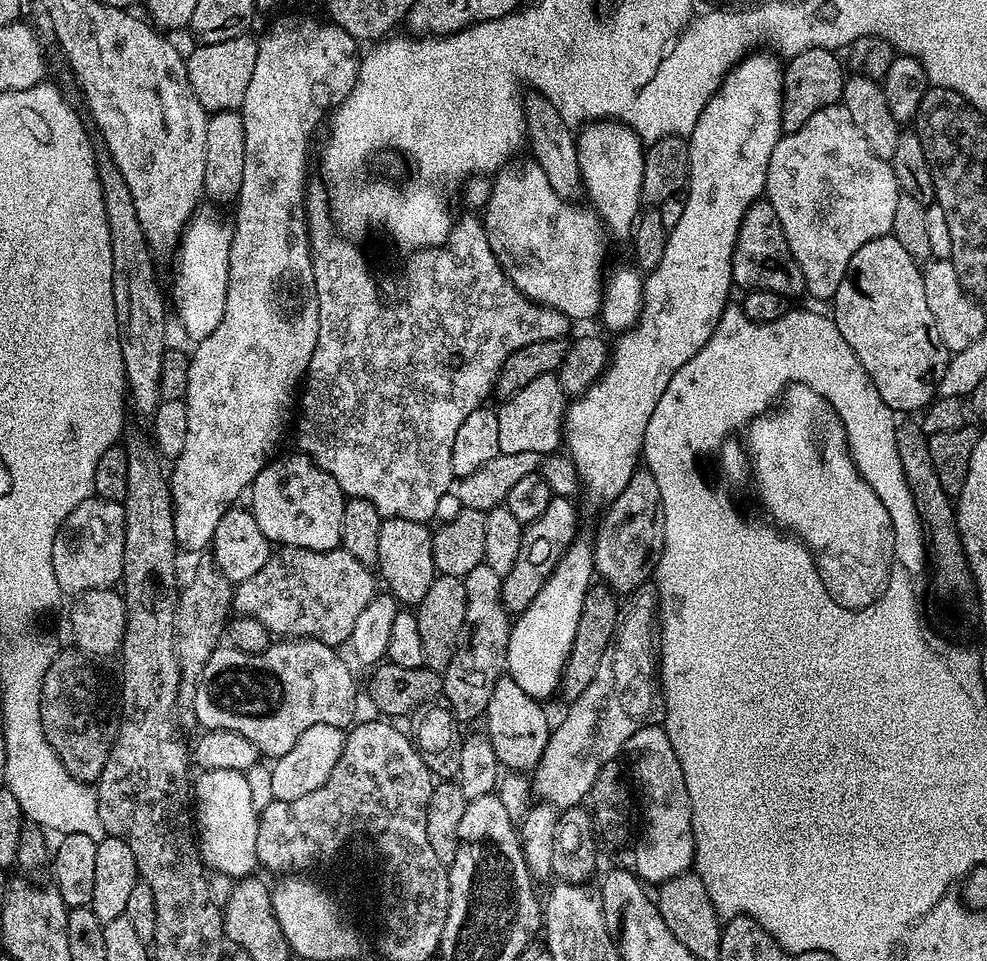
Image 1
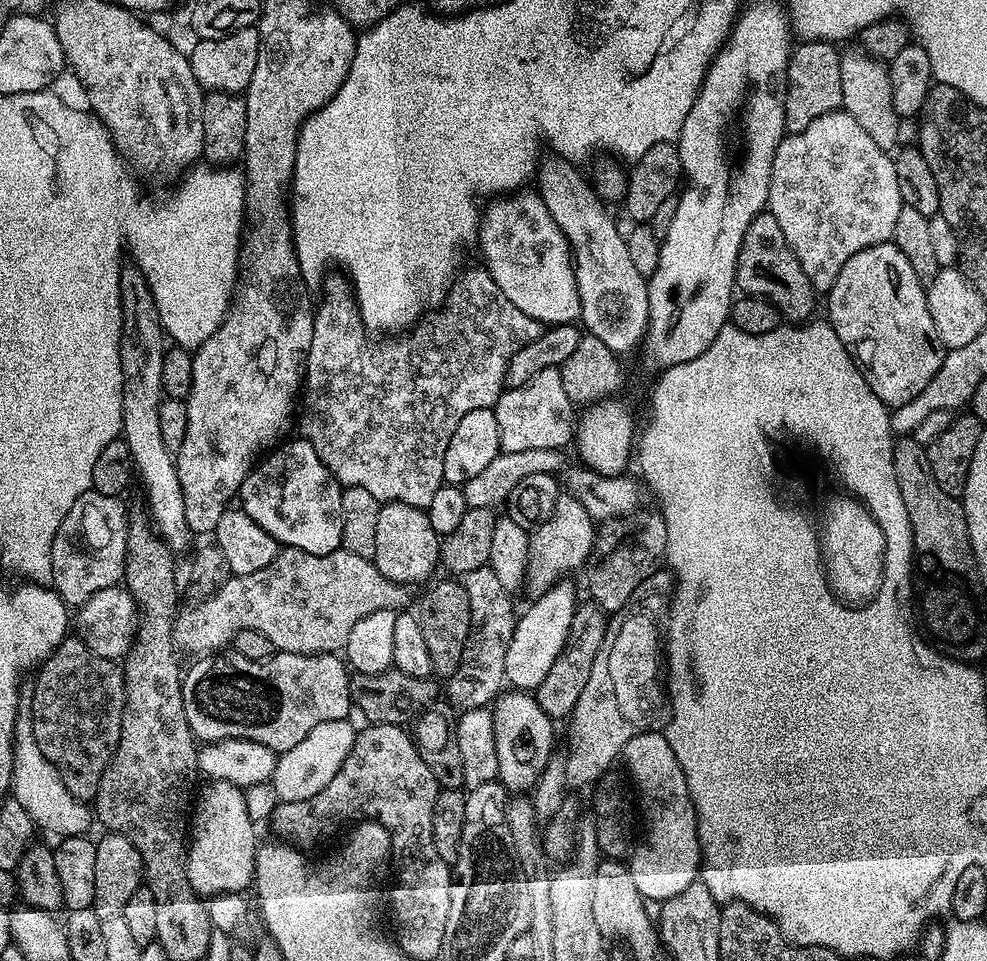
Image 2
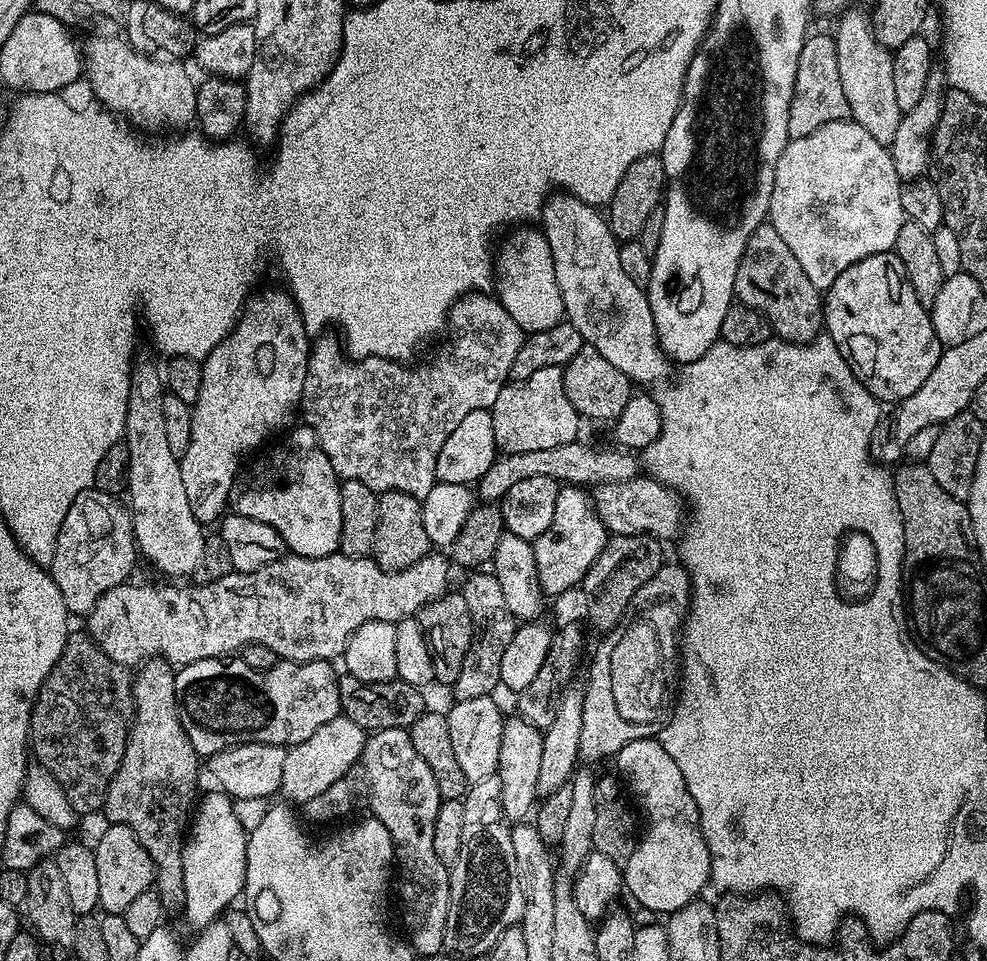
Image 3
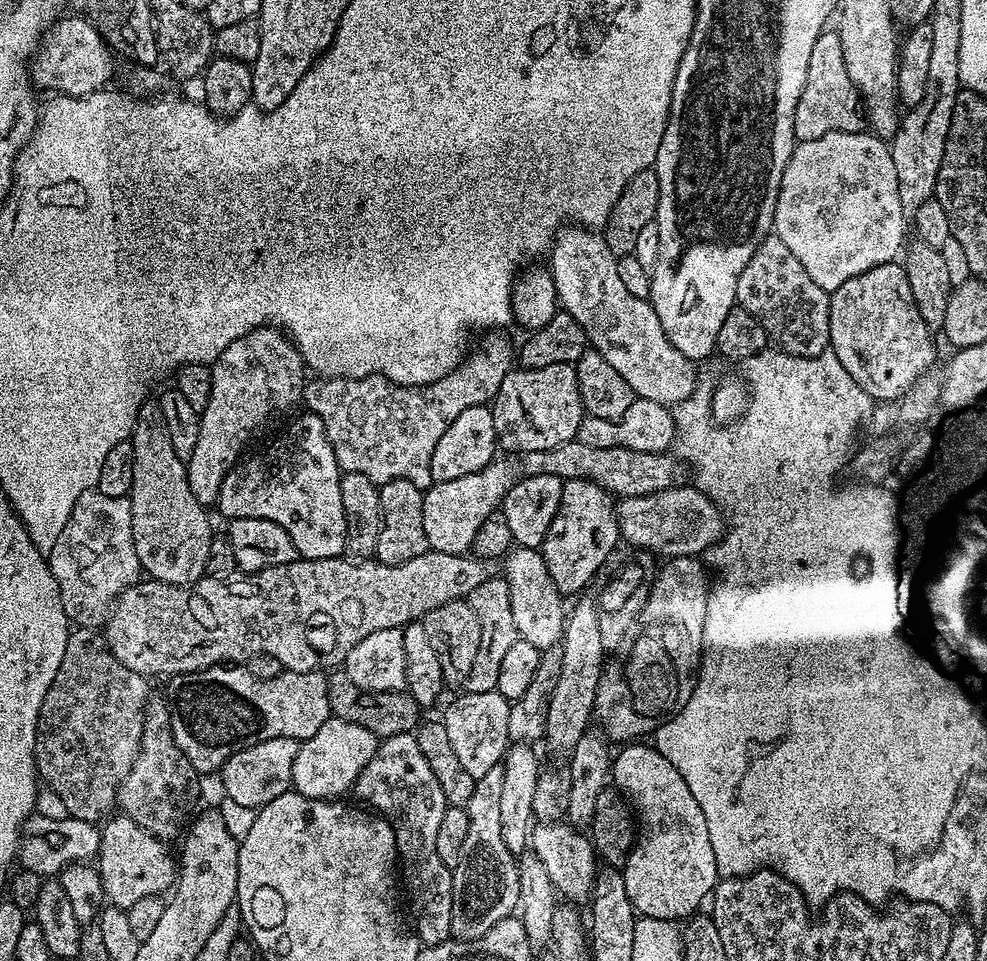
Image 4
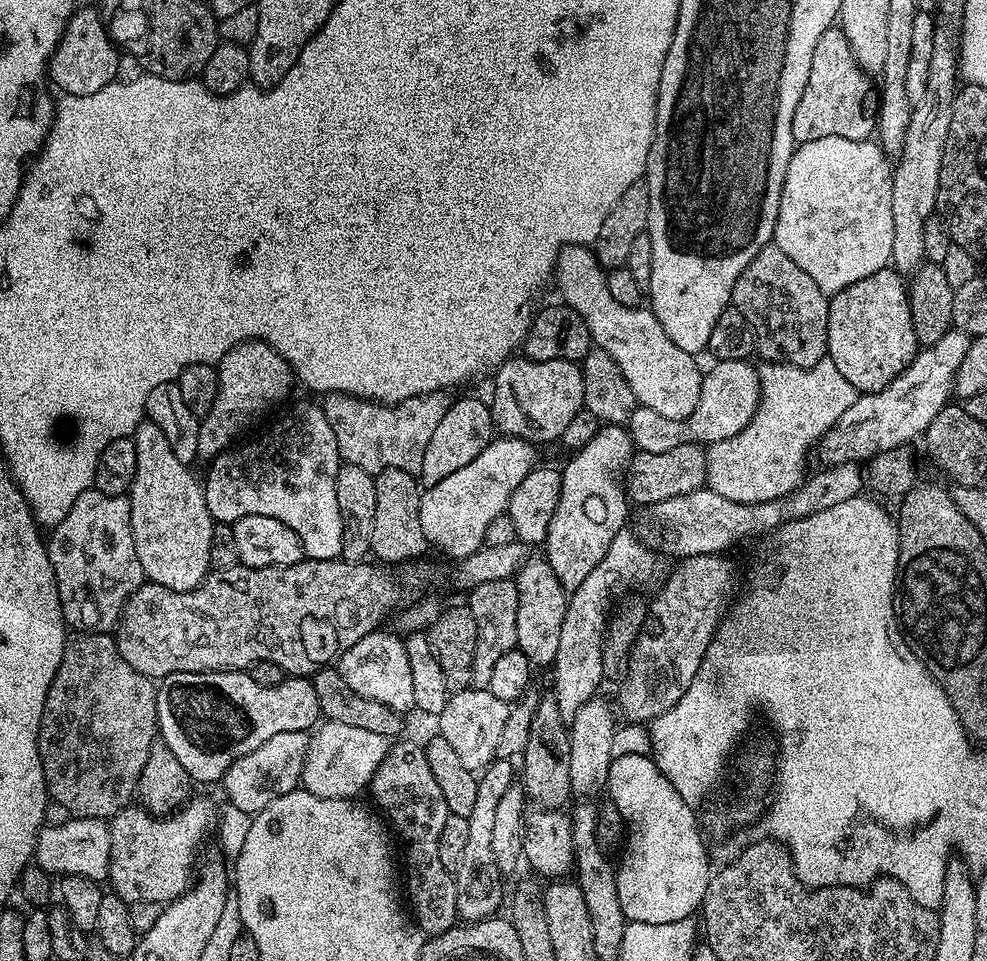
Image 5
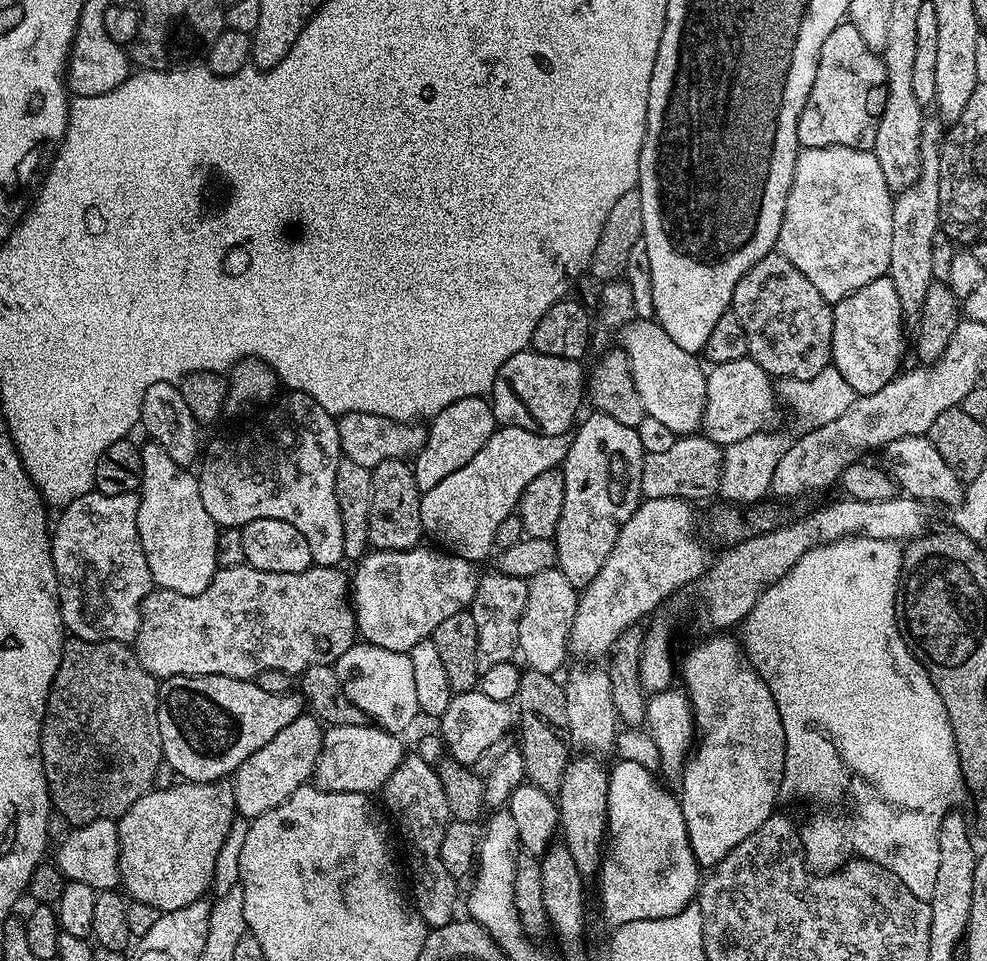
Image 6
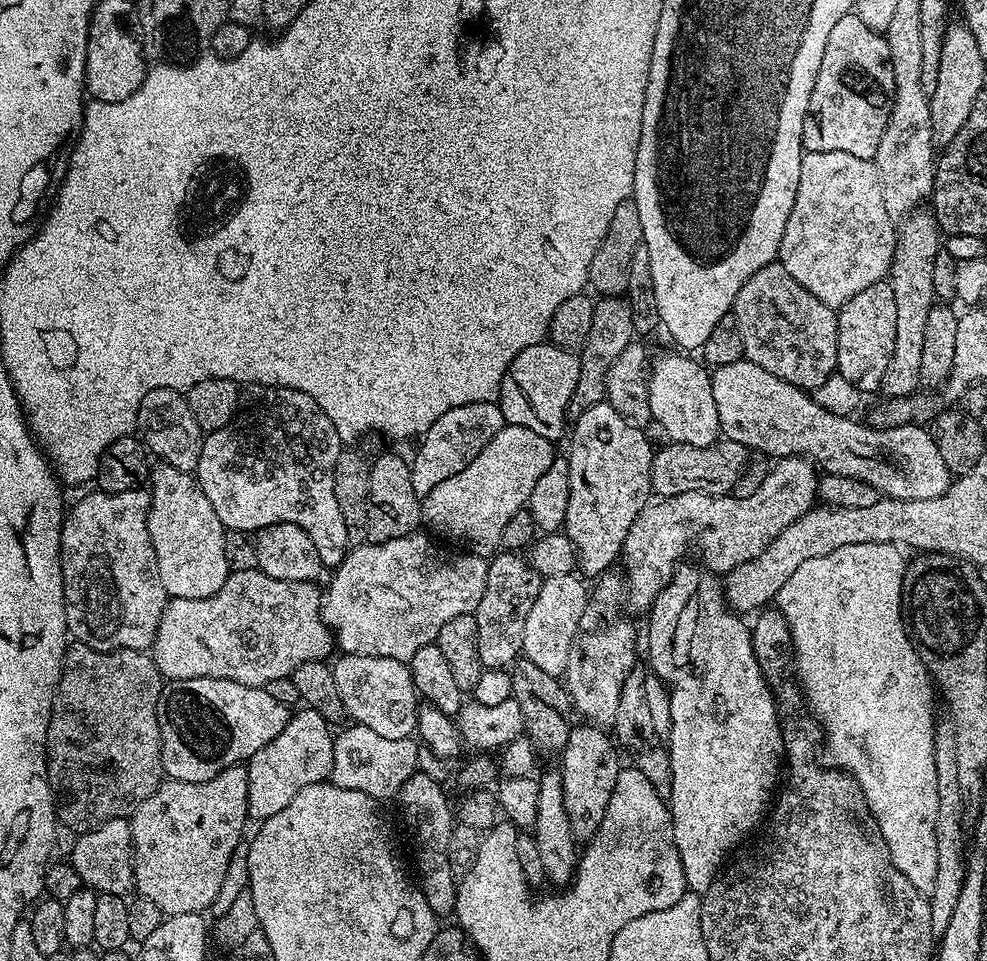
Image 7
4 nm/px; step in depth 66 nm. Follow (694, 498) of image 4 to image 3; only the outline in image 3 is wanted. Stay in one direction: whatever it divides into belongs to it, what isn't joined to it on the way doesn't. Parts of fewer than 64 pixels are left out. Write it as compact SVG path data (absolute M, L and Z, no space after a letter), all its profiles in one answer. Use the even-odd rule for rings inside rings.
M638 474L626 482L606 482L591 489L592 506L609 533L617 536L654 536L661 542L675 541L686 520L686 504L679 492Z

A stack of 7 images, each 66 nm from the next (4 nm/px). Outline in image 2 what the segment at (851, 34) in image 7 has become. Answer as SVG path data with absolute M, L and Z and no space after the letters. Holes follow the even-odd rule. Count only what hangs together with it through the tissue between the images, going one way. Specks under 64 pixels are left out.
M805 40L793 47L788 58L788 81L786 82L786 98L784 99L784 131L791 134L806 130L814 118L822 118L822 114L837 111L842 105L842 66L841 53L836 52L837 45L826 40Z

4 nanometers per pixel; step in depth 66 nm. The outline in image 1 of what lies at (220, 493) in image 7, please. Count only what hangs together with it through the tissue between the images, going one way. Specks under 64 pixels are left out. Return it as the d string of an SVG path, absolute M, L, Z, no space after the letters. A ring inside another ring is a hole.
M292 450L289 456L279 456L269 459L250 485L250 493L252 492L250 511L254 522L258 522L258 526L262 529L262 534L276 546L323 552L341 547L342 514L346 497L338 482L334 482L334 478L330 478L326 470L322 470L309 456L305 456L299 450Z

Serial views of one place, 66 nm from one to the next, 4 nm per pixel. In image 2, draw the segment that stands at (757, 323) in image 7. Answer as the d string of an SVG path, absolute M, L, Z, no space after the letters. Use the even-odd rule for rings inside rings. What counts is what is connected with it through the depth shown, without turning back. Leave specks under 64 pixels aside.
M770 211L758 213L754 222L746 226L746 238L742 238L736 259L736 288L745 296L768 300L780 311L781 317L792 319L789 321L804 322L813 315L818 293L810 278L806 278L806 270L798 266L798 258L794 258L794 250L790 250L778 218Z

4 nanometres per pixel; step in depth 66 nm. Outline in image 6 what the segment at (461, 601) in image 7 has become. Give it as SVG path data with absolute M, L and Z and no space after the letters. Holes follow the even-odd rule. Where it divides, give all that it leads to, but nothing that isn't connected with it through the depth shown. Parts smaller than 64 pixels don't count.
M424 547L389 552L372 550L355 565L356 573L350 576L350 603L356 613L356 631L363 643L382 646L382 650L408 652L418 646L418 642L431 638L434 630L438 630L438 626L442 626L450 614L463 612L471 605L476 593L477 565L439 547Z

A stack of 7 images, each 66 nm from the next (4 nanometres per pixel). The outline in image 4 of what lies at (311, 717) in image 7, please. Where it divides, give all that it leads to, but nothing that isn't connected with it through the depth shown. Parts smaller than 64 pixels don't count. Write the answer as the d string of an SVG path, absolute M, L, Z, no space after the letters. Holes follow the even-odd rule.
M274 738L266 742L258 742L241 752L235 752L218 773L220 784L229 801L238 806L260 809L274 798L286 794L292 788L292 771L294 758L298 758L301 741L294 738Z

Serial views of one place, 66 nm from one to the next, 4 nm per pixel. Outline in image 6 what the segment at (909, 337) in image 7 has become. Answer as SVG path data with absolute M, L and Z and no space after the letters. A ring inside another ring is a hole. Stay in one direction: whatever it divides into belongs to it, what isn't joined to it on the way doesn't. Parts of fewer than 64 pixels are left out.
M925 119L920 135L920 177L904 192L899 193L892 201L892 217L894 226L890 233L890 266L887 276L894 282L894 290L898 290L898 302L902 302L904 323L909 329L920 327L922 302L926 302L926 290L933 284L932 265L933 249L931 242L934 234L940 231L940 211L938 210L938 174L940 173L940 141L944 139L946 128L939 119Z

